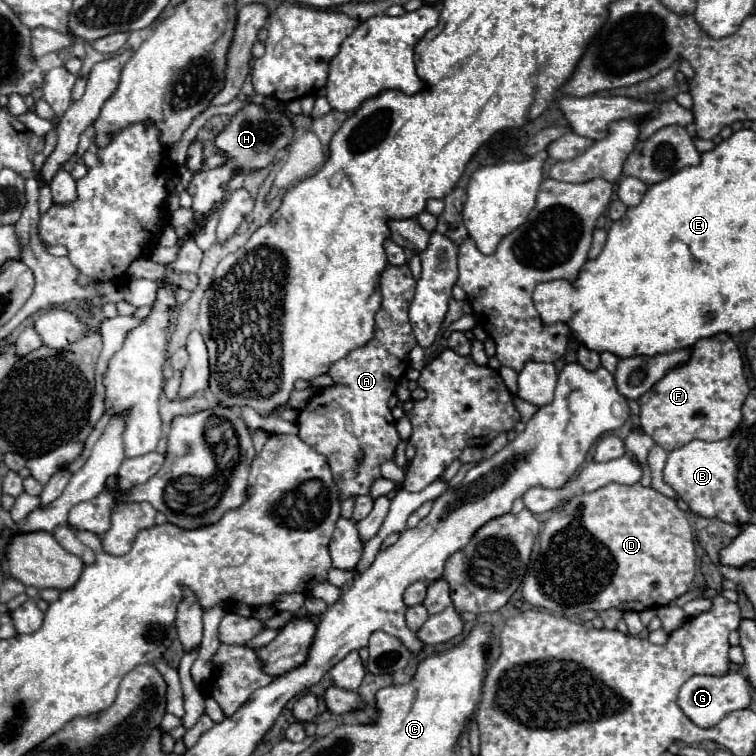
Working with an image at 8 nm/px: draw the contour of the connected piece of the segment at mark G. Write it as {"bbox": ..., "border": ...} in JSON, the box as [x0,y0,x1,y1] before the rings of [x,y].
{"bbox":[678,670,750,728],"border":[[[730,670],[726,676],[692,676],[678,694],[680,710],[700,728],[714,728],[724,716],[734,710],[748,708],[750,704],[750,690],[748,678],[742,670]]]}

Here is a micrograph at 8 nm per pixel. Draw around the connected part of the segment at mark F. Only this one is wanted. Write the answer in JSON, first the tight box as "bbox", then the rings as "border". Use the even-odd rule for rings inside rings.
{"bbox":[638,334,750,452],"border":[[[728,334],[702,338],[692,346],[690,360],[672,368],[646,394],[638,398],[640,428],[654,438],[666,452],[682,448],[690,440],[728,438],[742,420],[742,402],[750,388],[738,346]]]}

